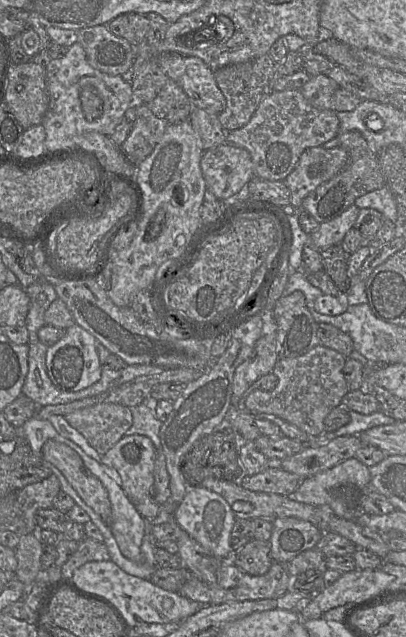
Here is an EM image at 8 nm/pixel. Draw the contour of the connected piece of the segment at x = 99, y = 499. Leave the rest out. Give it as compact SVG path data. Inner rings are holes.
M48 440L42 447L42 457L61 472L79 497L108 524L111 517L108 493L78 454L62 443Z

